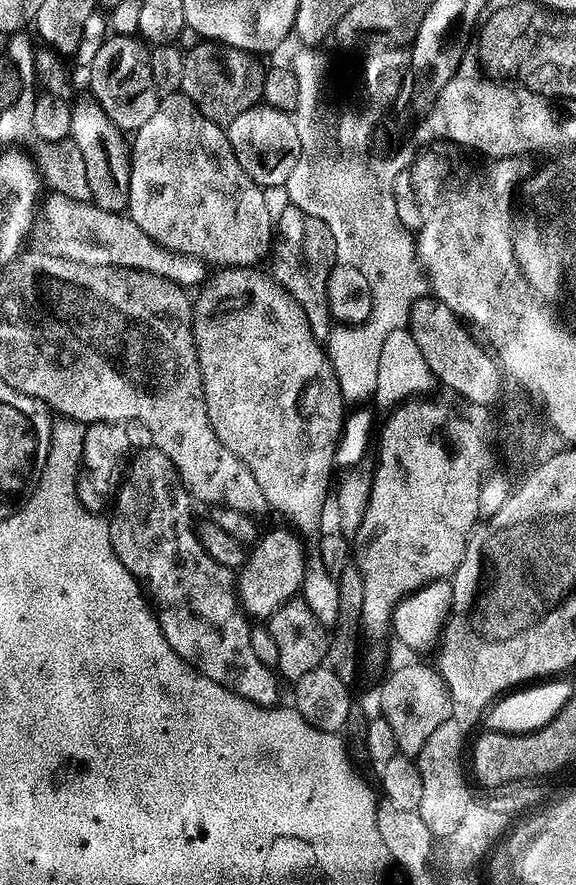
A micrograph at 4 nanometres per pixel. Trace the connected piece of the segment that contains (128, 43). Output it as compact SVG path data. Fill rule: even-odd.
M112 34L98 49L92 67L86 72L87 91L125 134L135 134L142 126L146 126L162 99L161 93L154 86L154 74L150 74L148 53L149 49L143 39Z

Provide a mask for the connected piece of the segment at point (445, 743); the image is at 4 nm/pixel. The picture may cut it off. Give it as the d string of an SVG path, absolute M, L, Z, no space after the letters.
M449 718L442 722L442 726L438 726L438 730L434 730L434 734L430 734L430 738L426 738L426 746L422 746L422 750L414 758L415 766L421 774L442 772L438 776L423 779L423 794L420 795L419 806L416 809L417 816L429 832L438 838L450 838L454 835L472 803L468 788L457 772L463 752L465 755L464 728L455 718Z

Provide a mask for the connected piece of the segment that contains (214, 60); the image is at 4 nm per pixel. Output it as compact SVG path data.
M196 42L192 49L184 52L182 86L180 91L206 118L215 124L226 126L238 118L244 110L261 103L264 94L265 69L255 55L237 48L226 48L215 42Z

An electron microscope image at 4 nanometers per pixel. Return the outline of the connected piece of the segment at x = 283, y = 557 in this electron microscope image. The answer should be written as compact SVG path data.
M283 527L270 529L257 542L256 549L245 559L234 584L234 592L245 617L257 616L260 622L267 621L280 604L293 599L301 591L306 571L304 550L299 540L301 537L291 527Z

